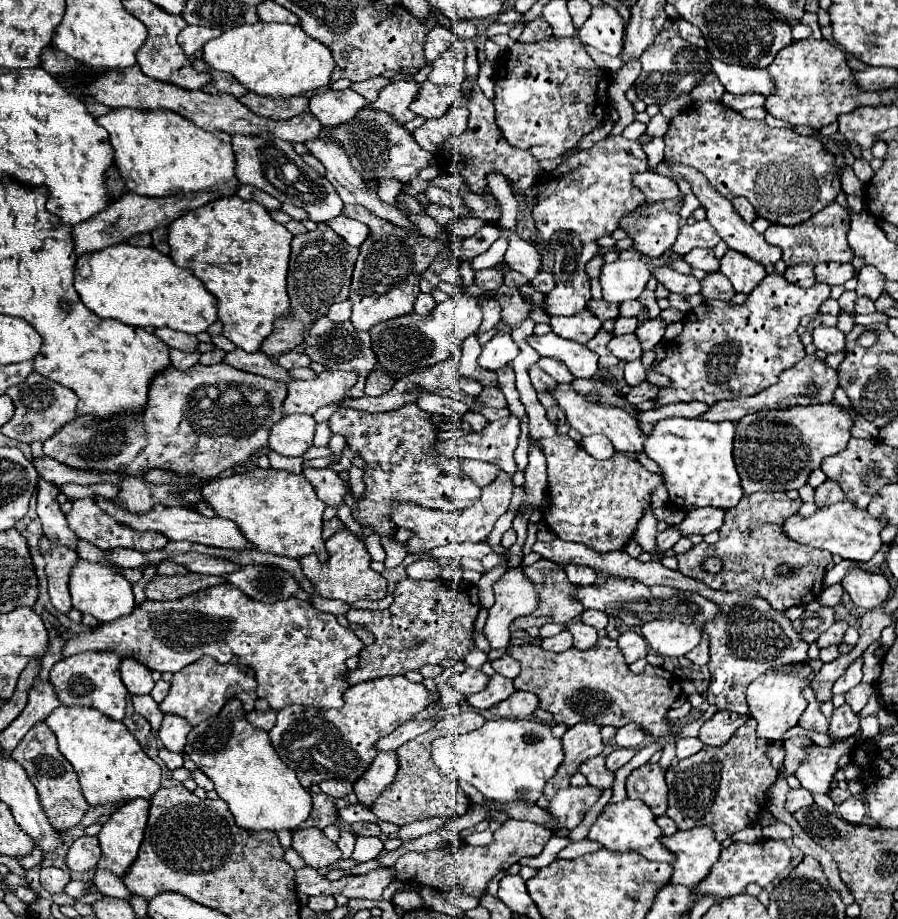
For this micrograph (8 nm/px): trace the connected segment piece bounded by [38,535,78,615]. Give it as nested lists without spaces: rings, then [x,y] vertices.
[[[46,535],[40,537],[38,549],[40,549],[40,555],[44,555],[46,559],[44,571],[48,579],[48,593],[50,593],[52,605],[66,615],[72,607],[70,593],[68,593],[68,569],[78,559],[78,553],[62,543],[50,541]]]

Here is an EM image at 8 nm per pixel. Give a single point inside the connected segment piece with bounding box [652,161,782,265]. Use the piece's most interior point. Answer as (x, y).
(740, 236)

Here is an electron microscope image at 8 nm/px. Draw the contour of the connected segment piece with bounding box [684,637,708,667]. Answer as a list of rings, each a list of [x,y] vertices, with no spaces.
[[[702,637],[700,645],[698,645],[698,647],[694,647],[690,653],[686,653],[684,657],[686,657],[688,661],[692,661],[694,665],[698,665],[698,667],[706,665],[706,663],[708,663],[708,639],[706,639],[706,637]]]

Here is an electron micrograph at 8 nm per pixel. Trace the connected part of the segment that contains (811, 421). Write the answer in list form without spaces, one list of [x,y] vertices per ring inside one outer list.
[[[834,403],[790,407],[746,415],[736,423],[734,463],[746,495],[756,491],[800,489],[806,477],[820,467],[822,459],[846,449],[852,417]]]

